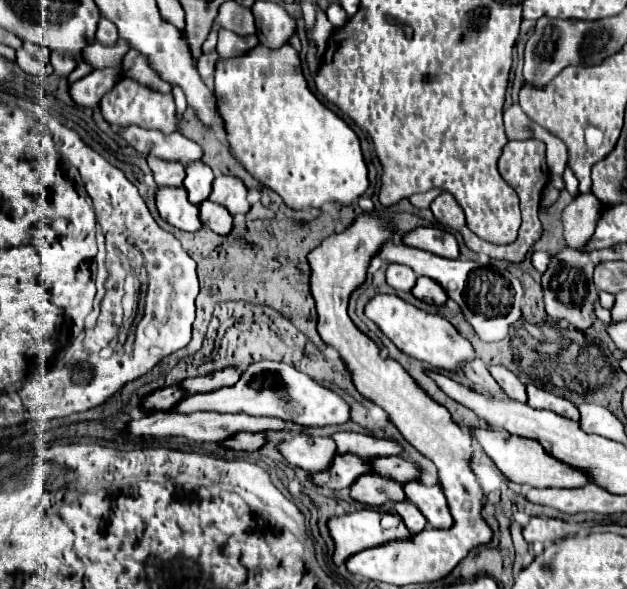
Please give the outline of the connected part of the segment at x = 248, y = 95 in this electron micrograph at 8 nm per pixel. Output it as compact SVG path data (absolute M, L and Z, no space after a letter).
M258 44L242 56L220 58L214 70L214 94L234 158L242 162L244 170L256 174L266 188L274 190L288 208L320 208L326 202L352 204L368 188L368 170L358 136L310 92L298 52L290 44L276 50Z

